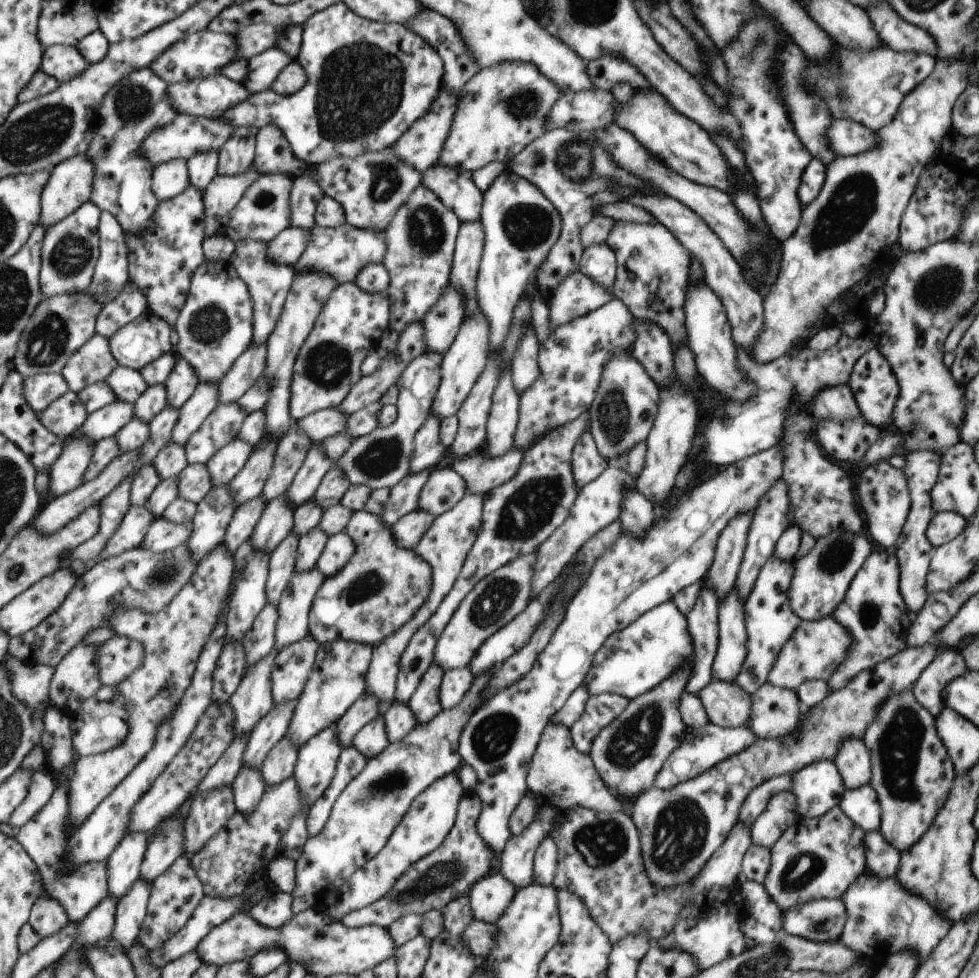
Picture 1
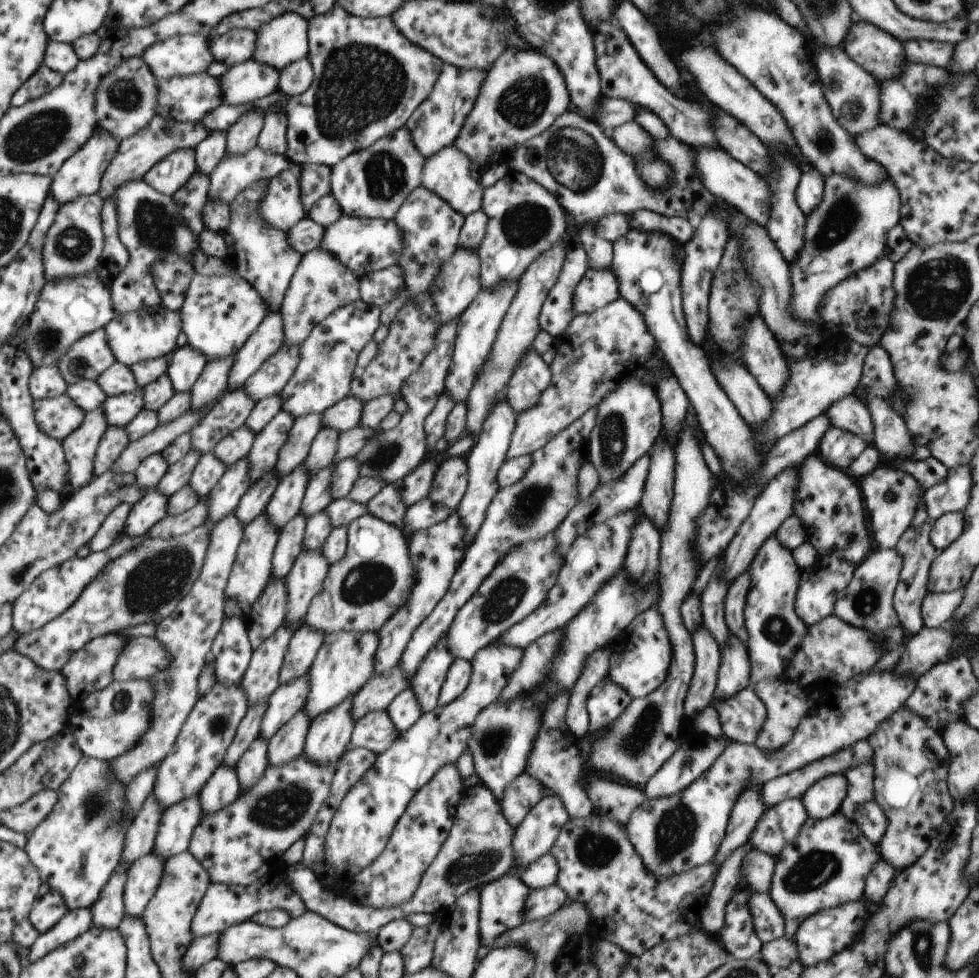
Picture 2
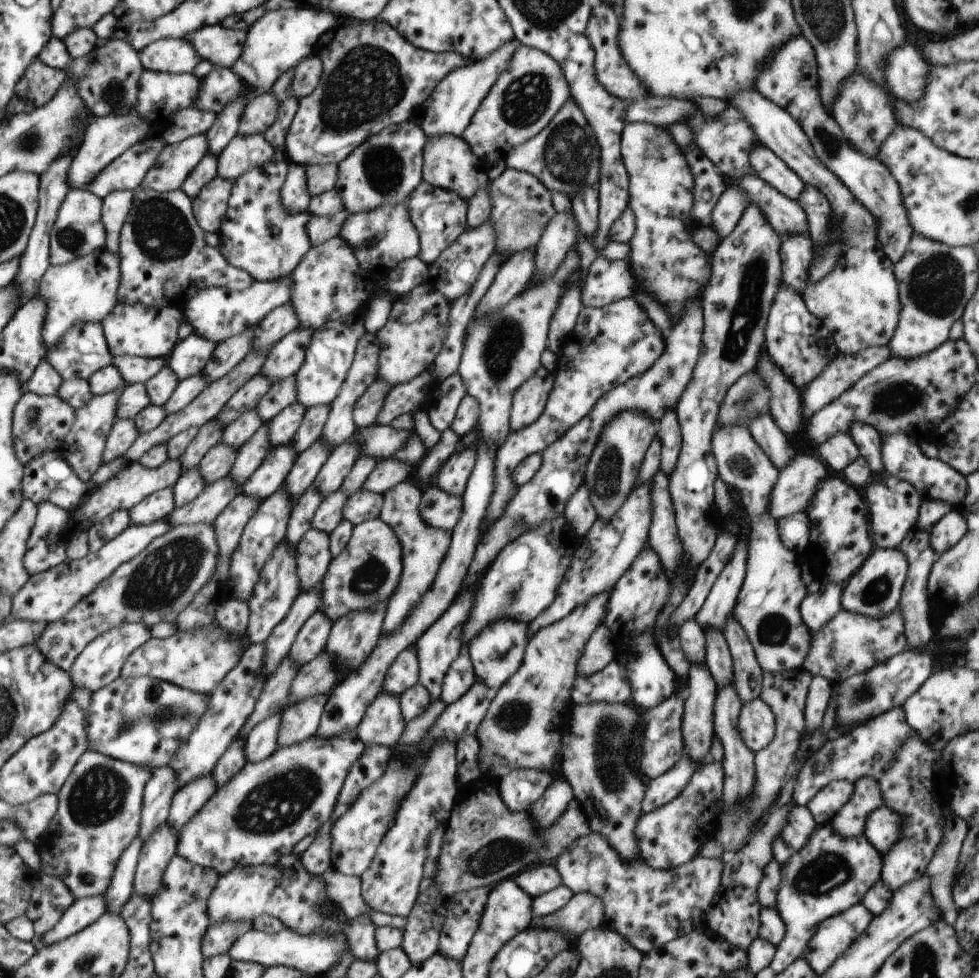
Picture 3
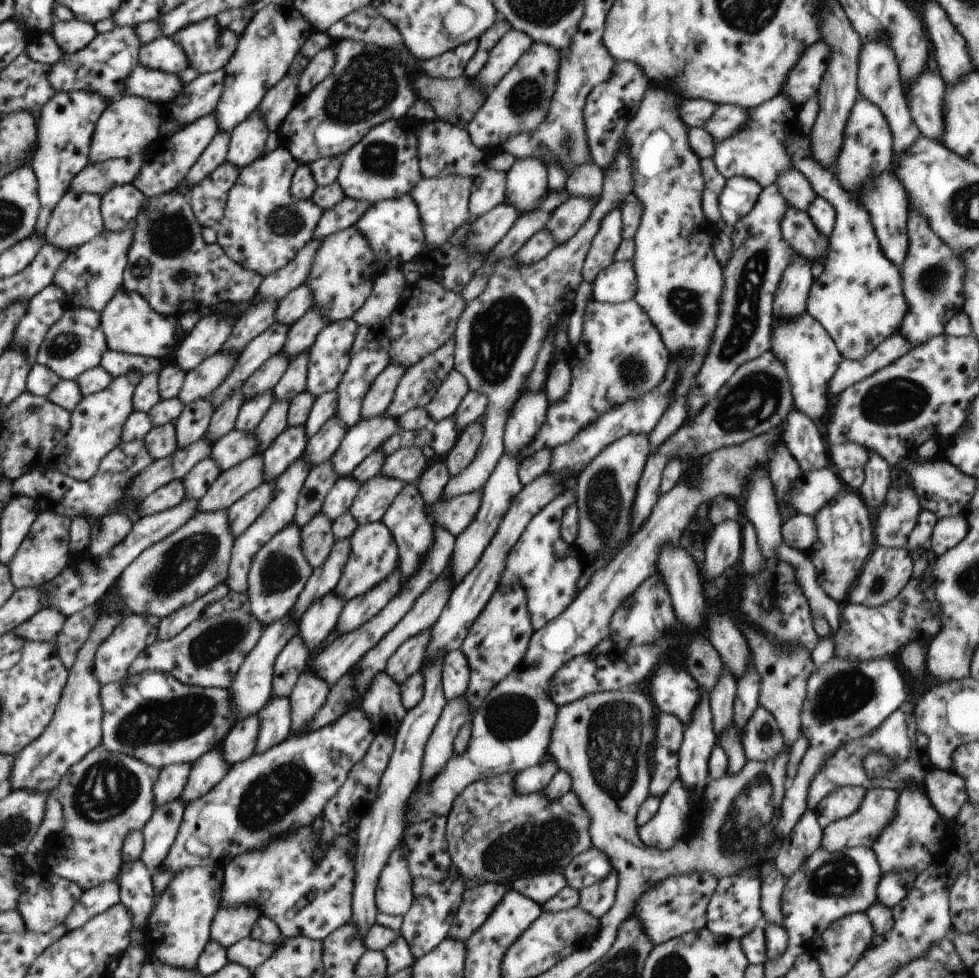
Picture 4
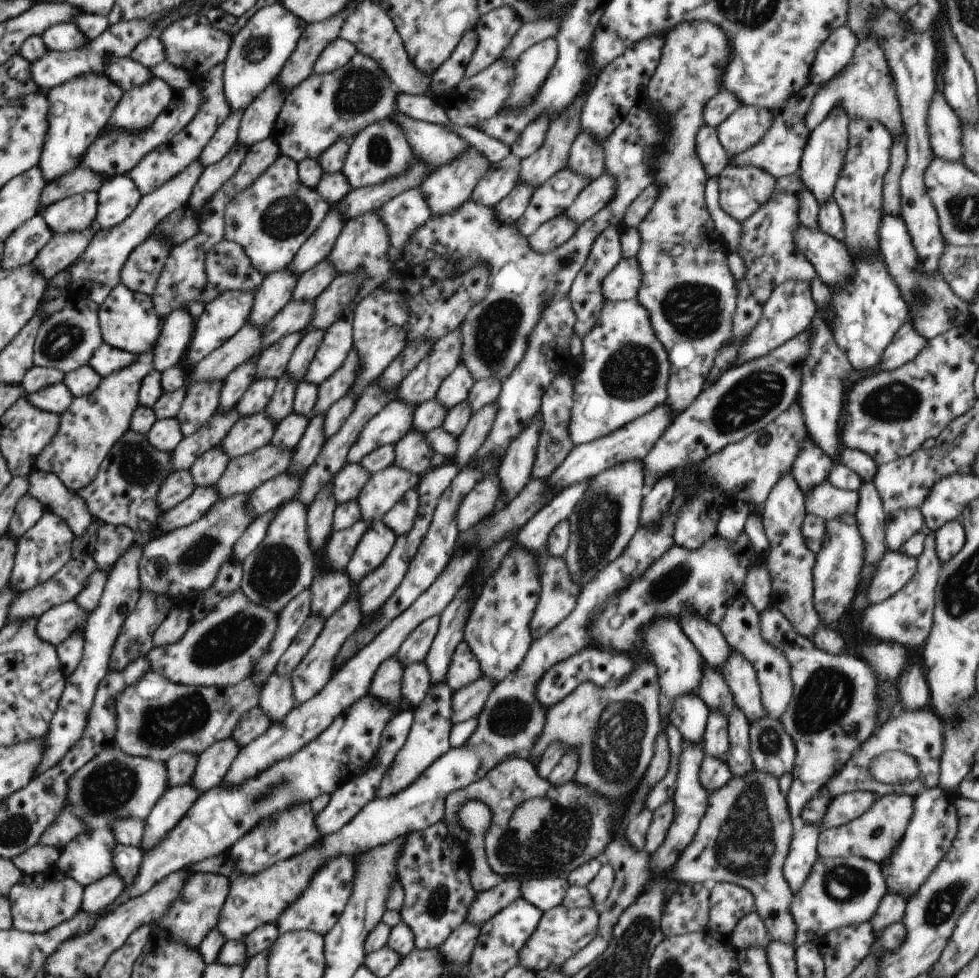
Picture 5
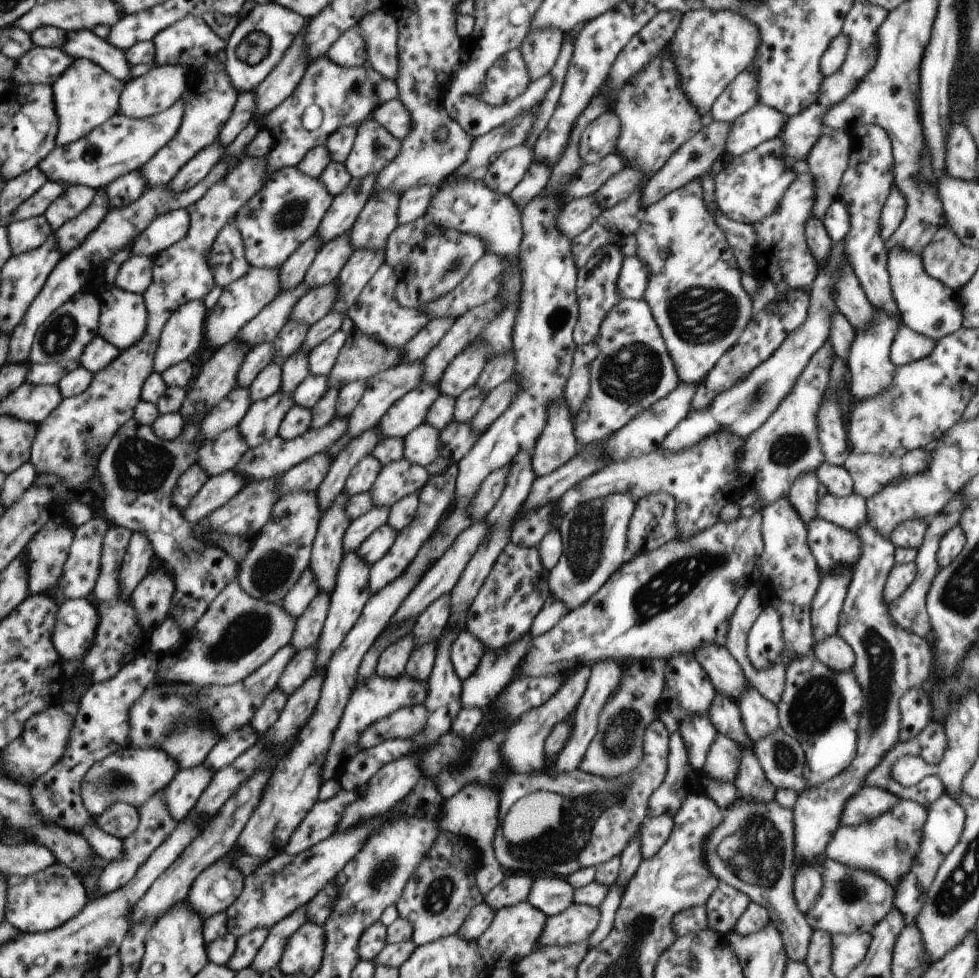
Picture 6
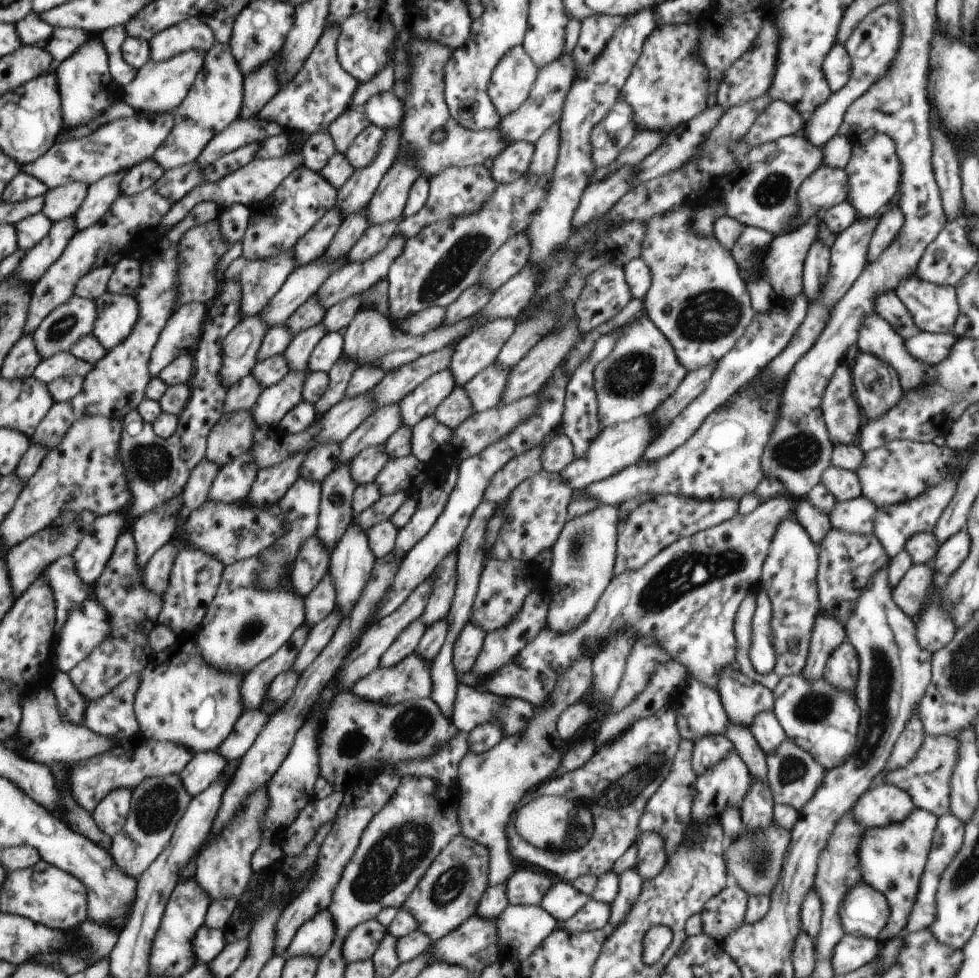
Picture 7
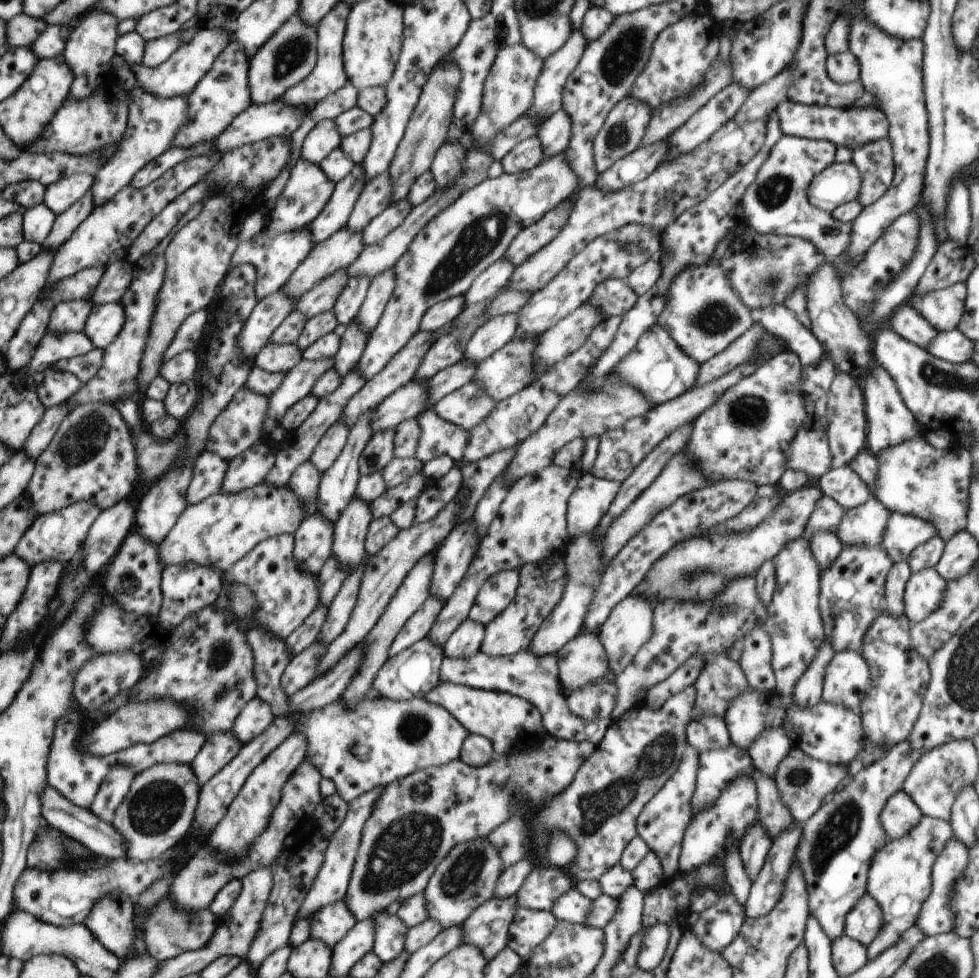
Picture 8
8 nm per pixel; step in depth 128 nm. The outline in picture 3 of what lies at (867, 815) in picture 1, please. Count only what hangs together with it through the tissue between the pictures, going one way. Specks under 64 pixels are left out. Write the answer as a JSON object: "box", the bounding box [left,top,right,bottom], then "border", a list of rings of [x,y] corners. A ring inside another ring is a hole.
{"box":[863,805,901,855],"border":[[[883,805],[868,814],[863,834],[884,855],[899,840],[900,830],[901,817]]]}

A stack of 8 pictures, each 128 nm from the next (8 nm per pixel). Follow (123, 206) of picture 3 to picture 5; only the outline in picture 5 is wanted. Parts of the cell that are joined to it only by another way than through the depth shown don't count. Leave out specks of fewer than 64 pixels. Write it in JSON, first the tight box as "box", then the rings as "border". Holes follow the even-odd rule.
{"box":[99,175,142,229],"border":[[[116,175],[102,184],[99,195],[99,220],[101,229],[121,224],[140,202],[142,195],[127,175]]]}

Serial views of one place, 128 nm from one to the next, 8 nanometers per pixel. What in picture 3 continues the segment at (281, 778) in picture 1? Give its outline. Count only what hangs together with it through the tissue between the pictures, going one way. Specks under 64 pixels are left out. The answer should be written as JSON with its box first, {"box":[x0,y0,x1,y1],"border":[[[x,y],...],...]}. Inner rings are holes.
{"box":[278,695,328,748],"border":[[[328,695],[312,696],[282,712],[278,748],[292,747],[315,736],[327,698]]]}

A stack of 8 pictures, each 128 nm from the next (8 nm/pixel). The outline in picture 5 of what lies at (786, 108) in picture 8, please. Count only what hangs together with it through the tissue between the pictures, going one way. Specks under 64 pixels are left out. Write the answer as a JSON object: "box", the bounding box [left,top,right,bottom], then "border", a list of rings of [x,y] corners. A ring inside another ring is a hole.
{"box":[717,105,774,157],"border":[[[740,105],[718,127],[717,138],[728,157],[755,146],[772,126],[774,112],[751,105]]]}

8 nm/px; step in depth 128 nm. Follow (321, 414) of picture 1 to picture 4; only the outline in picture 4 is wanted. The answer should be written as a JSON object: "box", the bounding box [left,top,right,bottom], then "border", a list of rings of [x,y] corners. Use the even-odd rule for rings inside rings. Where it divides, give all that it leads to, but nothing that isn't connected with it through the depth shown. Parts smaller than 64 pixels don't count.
{"box":[361,363,406,420],"border":[[[390,363],[372,382],[361,405],[362,419],[369,420],[386,413],[405,370],[406,368],[402,366]]]}

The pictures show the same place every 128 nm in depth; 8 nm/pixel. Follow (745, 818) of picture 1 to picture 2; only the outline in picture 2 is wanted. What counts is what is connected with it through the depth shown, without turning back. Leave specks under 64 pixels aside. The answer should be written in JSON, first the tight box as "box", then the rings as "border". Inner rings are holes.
{"box":[761,740,873,809],"border":[[[866,740],[834,754],[832,758],[822,758],[820,761],[804,766],[802,770],[799,769],[770,780],[768,784],[761,786],[761,796],[764,798],[762,802],[766,809],[770,809],[785,799],[801,799],[806,790],[820,778],[825,775],[843,774],[849,767],[861,763],[873,764],[872,748],[868,746]]]}

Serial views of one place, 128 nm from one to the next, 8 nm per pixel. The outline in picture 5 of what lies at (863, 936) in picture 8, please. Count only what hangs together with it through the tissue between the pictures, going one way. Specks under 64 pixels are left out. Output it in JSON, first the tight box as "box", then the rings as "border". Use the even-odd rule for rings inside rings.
{"box":[789,856,888,947],"border":[[[819,856],[803,886],[793,893],[789,912],[795,925],[793,947],[818,943],[832,930],[867,922],[888,892],[878,863],[860,856]]]}

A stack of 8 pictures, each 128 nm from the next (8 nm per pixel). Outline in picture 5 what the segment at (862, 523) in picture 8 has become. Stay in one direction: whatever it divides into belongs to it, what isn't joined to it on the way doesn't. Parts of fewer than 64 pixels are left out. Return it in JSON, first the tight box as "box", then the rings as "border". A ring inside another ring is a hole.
{"box":[805,478,858,522],"border":[[[826,478],[807,492],[805,510],[806,513],[818,516],[826,522],[844,514],[854,515],[858,500],[856,491],[839,490]]]}

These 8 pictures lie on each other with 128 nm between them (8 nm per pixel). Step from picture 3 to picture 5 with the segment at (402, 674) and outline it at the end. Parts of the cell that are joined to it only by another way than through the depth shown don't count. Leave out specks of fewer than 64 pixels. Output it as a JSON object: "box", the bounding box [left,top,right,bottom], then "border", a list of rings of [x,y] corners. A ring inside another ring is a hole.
{"box":[395,615,440,668],"border":[[[440,615],[423,621],[399,647],[395,660],[404,668],[423,662],[439,630]]]}

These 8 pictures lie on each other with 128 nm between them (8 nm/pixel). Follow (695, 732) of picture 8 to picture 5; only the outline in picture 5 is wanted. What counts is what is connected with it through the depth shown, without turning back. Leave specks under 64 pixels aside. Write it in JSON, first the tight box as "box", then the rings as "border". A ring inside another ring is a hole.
{"box":[642,618,702,724],"border":[[[654,618],[644,634],[642,634],[642,644],[646,648],[646,652],[654,658],[652,662],[656,664],[658,668],[658,678],[660,678],[660,691],[659,704],[661,710],[661,718],[666,724],[669,718],[669,712],[673,704],[673,700],[678,696],[685,693],[696,693],[698,688],[698,682],[702,678],[702,654],[694,648],[694,644],[686,638],[686,634],[680,630],[680,624],[672,618]]]}

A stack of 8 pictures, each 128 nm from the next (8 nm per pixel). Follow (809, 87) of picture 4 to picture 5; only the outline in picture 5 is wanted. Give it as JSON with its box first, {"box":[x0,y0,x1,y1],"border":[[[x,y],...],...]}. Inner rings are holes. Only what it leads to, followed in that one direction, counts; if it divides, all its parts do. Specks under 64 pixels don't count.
{"box":[809,26,856,85],"border":[[[842,26],[840,30],[832,32],[818,48],[814,63],[811,65],[809,82],[822,85],[836,77],[848,60],[852,58],[852,52],[856,48],[856,36],[848,26]]]}

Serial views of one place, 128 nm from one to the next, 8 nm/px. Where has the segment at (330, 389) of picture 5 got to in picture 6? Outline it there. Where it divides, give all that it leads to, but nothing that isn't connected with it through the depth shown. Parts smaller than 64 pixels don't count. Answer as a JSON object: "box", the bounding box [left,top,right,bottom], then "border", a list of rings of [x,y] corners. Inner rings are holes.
{"box":[327,329,400,390],"border":[[[354,329],[347,336],[336,365],[327,378],[327,389],[340,390],[356,380],[366,381],[400,364],[399,349],[390,349]]]}

